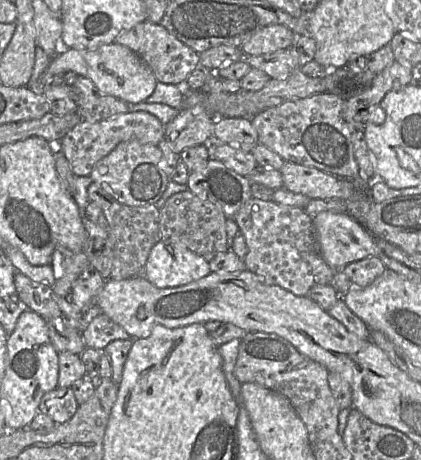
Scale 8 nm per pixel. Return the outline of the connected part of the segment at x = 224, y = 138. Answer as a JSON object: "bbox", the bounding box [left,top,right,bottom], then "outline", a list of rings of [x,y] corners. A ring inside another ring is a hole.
{"bbox":[213,117,258,153],"outline":[[[220,117],[215,120],[213,141],[227,144],[245,153],[258,144],[258,133],[248,118]]]}

